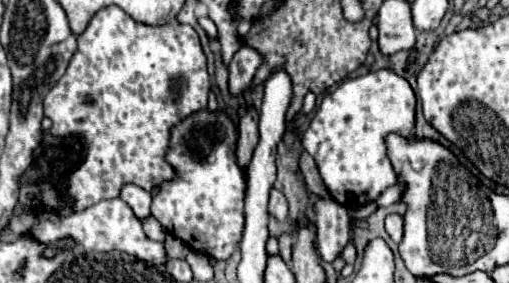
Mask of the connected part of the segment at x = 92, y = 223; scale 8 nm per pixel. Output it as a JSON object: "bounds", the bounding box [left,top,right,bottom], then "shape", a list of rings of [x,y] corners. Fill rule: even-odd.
{"bounds":[31,199,167,265],"shape":[[[107,199],[107,201],[99,201],[83,211],[77,211],[73,215],[67,217],[59,217],[55,212],[42,212],[38,215],[37,222],[42,222],[39,233],[31,233],[35,239],[41,241],[53,241],[57,237],[73,237],[77,239],[85,249],[89,251],[125,251],[141,261],[153,263],[153,265],[165,265],[167,263],[167,253],[163,243],[159,241],[151,241],[143,229],[141,229],[141,221],[135,217],[135,213],[131,211],[131,207],[121,201],[121,199]]]}

